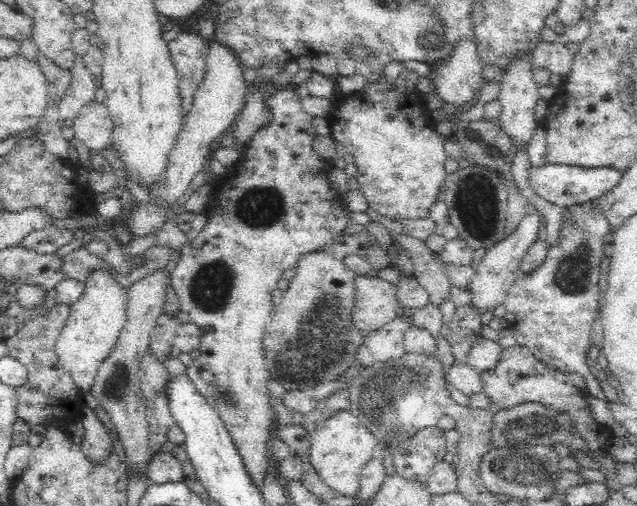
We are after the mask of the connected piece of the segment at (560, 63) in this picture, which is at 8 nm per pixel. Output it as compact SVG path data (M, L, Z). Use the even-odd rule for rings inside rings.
M541 41L531 55L532 69L543 68L549 73L565 76L569 74L573 62L573 55L565 44L559 42Z

